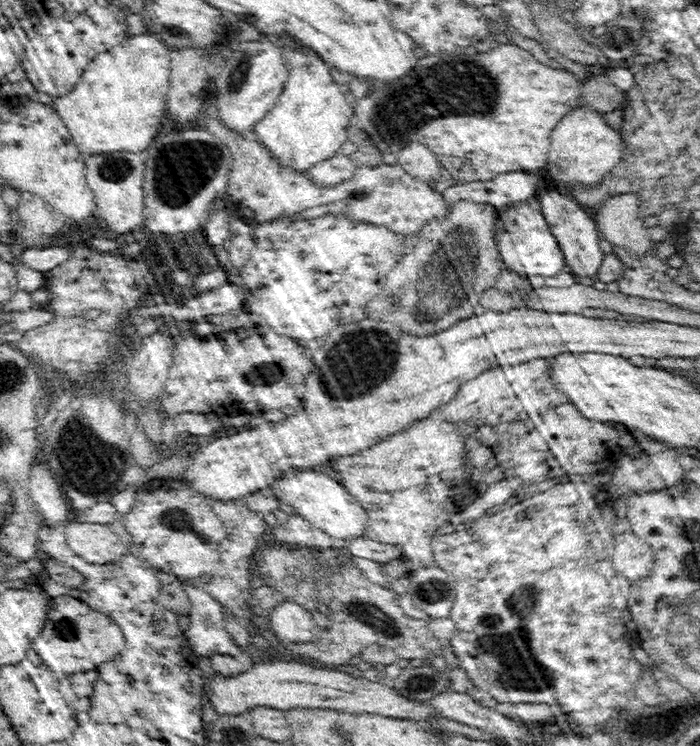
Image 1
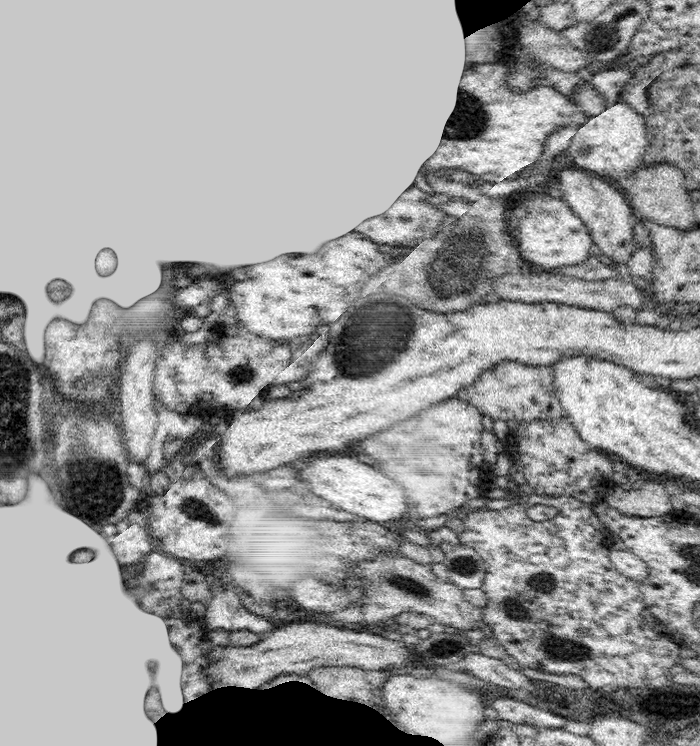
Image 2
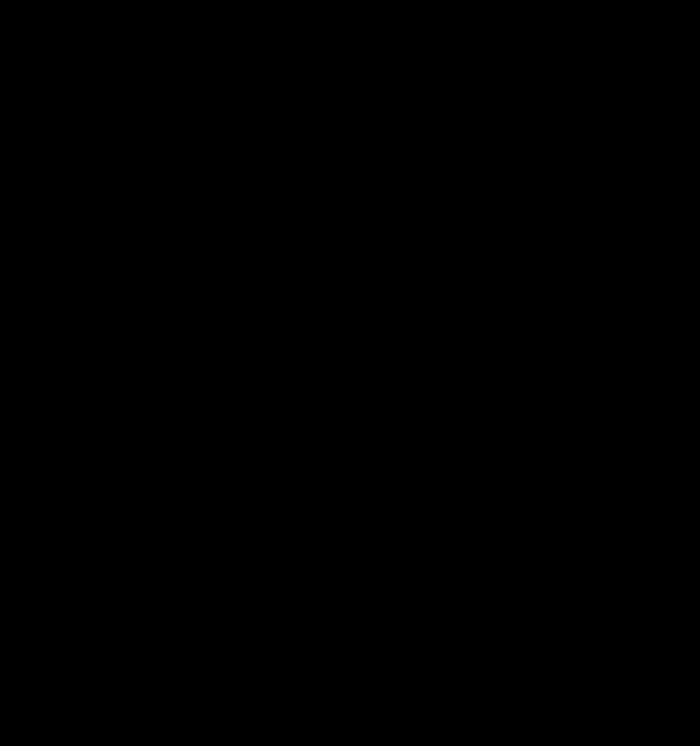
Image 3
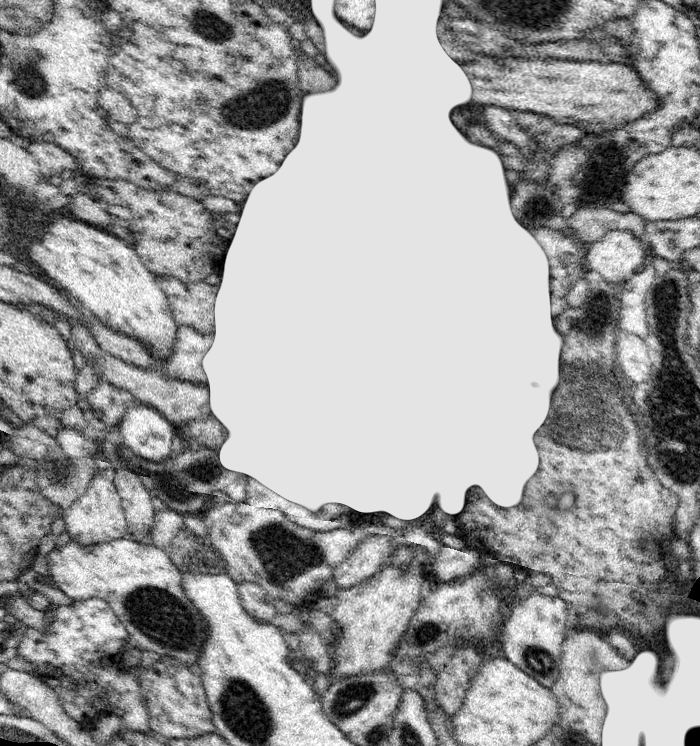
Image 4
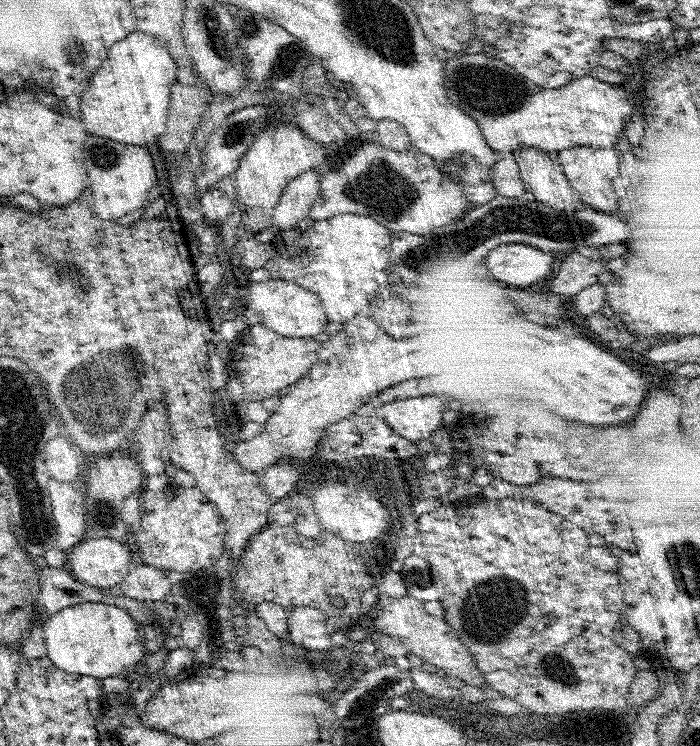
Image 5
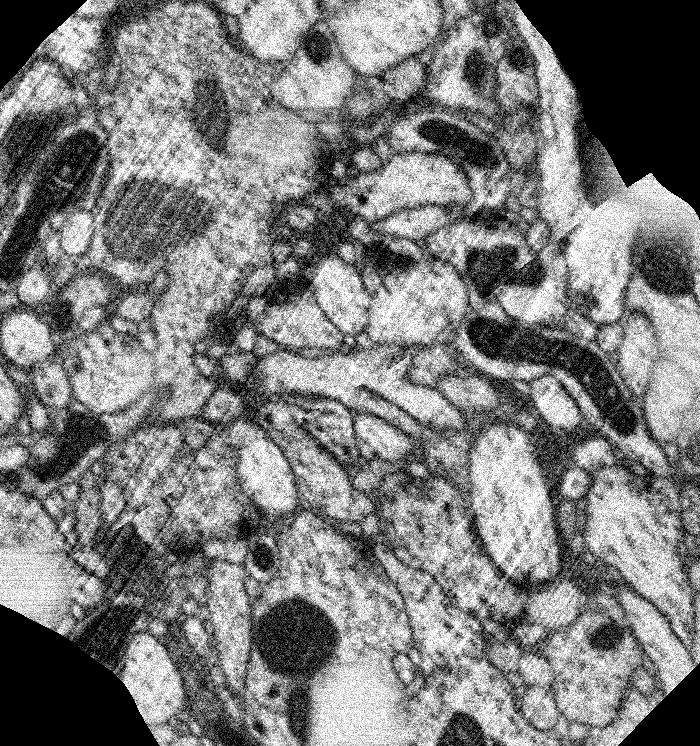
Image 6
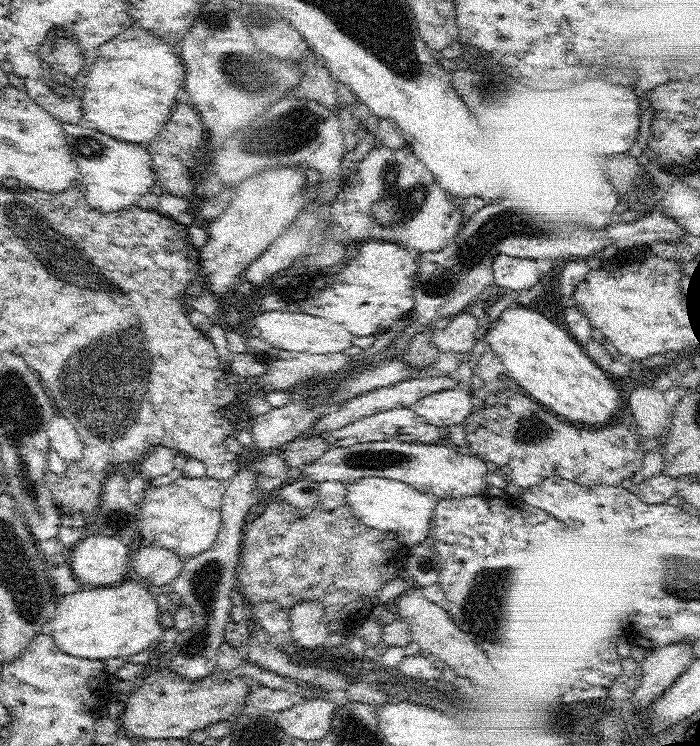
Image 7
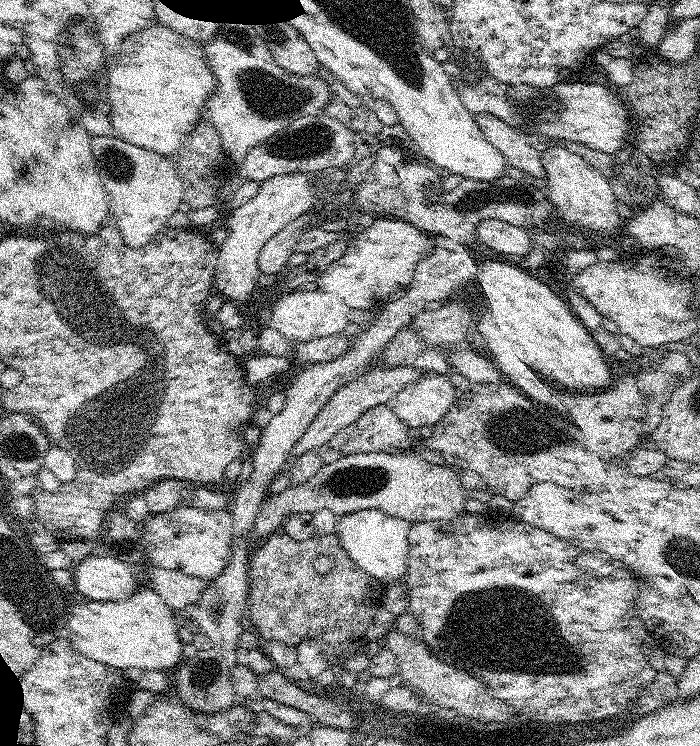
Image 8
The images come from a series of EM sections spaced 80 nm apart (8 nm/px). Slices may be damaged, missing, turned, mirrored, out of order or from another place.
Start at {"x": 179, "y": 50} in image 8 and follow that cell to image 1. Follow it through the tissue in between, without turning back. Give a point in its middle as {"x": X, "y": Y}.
{"x": 118, "y": 106}

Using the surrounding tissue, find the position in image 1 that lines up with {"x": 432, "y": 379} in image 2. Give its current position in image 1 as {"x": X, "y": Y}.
{"x": 408, "y": 404}

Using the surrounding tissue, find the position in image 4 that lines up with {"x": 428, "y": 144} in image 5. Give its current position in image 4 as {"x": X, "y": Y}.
{"x": 228, "y": 587}

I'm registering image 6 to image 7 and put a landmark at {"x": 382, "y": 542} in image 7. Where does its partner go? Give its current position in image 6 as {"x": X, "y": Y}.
{"x": 241, "y": 508}

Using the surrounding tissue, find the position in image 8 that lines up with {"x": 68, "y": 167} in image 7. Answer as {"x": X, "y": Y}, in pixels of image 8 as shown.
{"x": 102, "y": 200}

